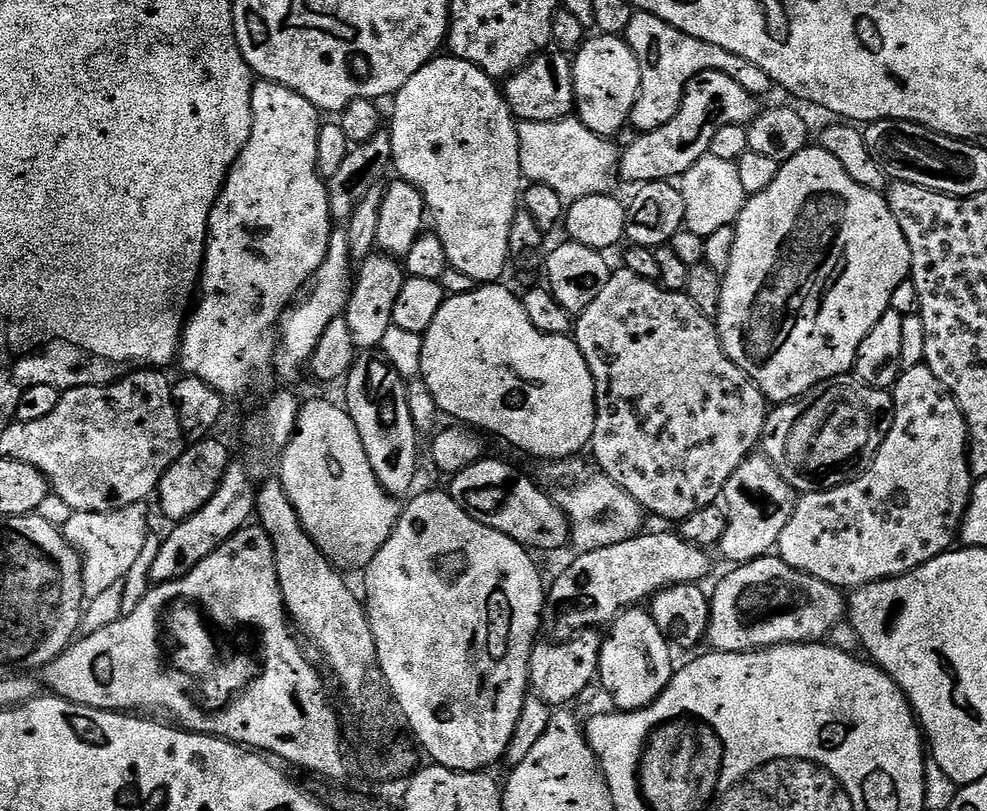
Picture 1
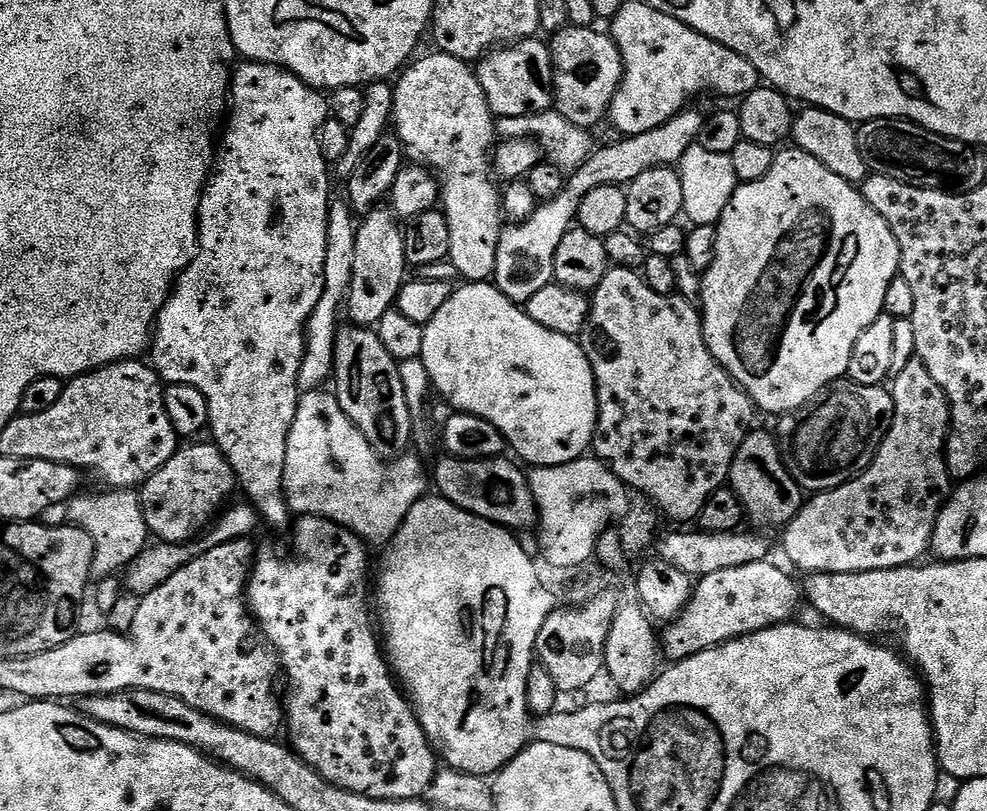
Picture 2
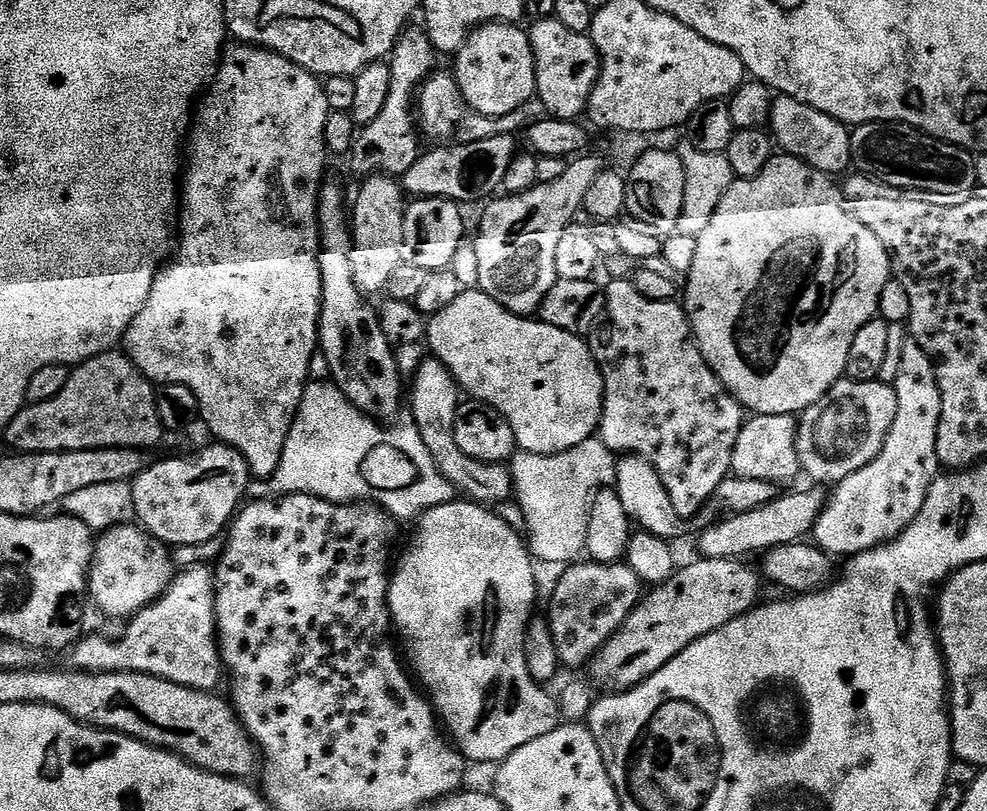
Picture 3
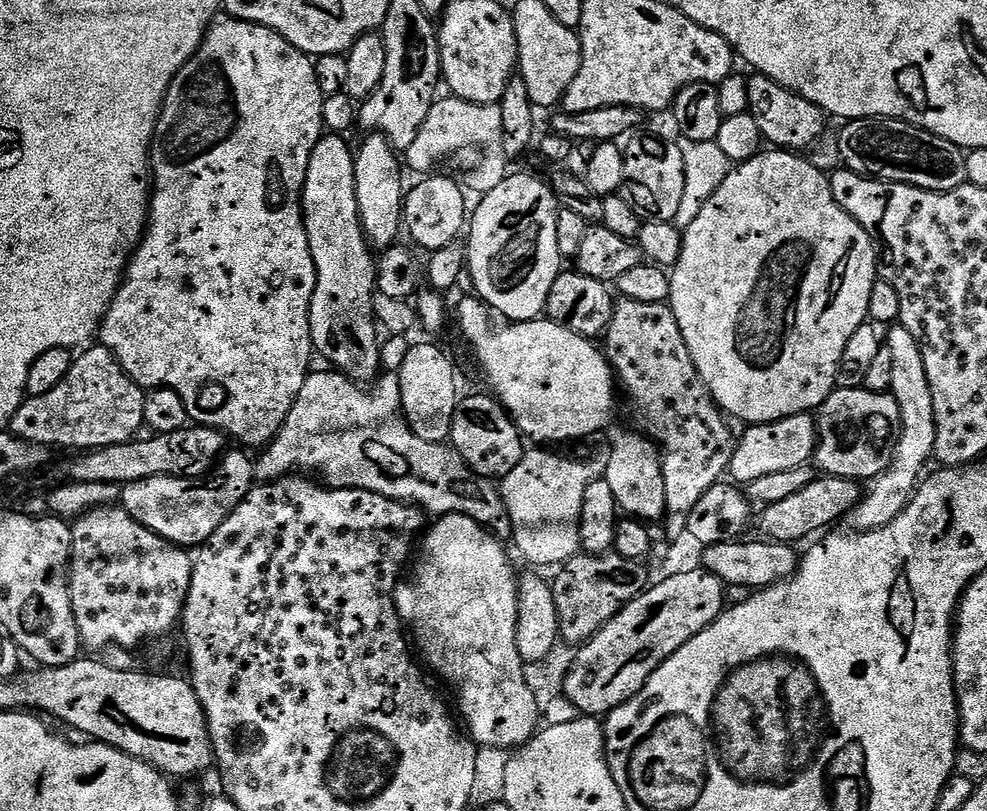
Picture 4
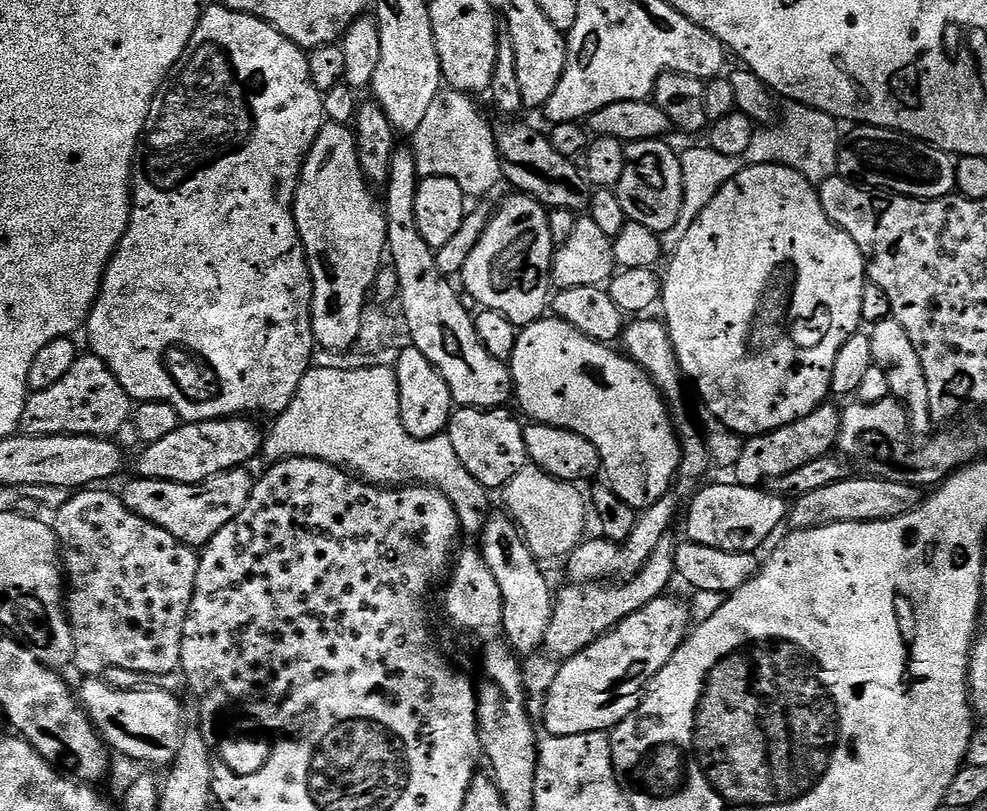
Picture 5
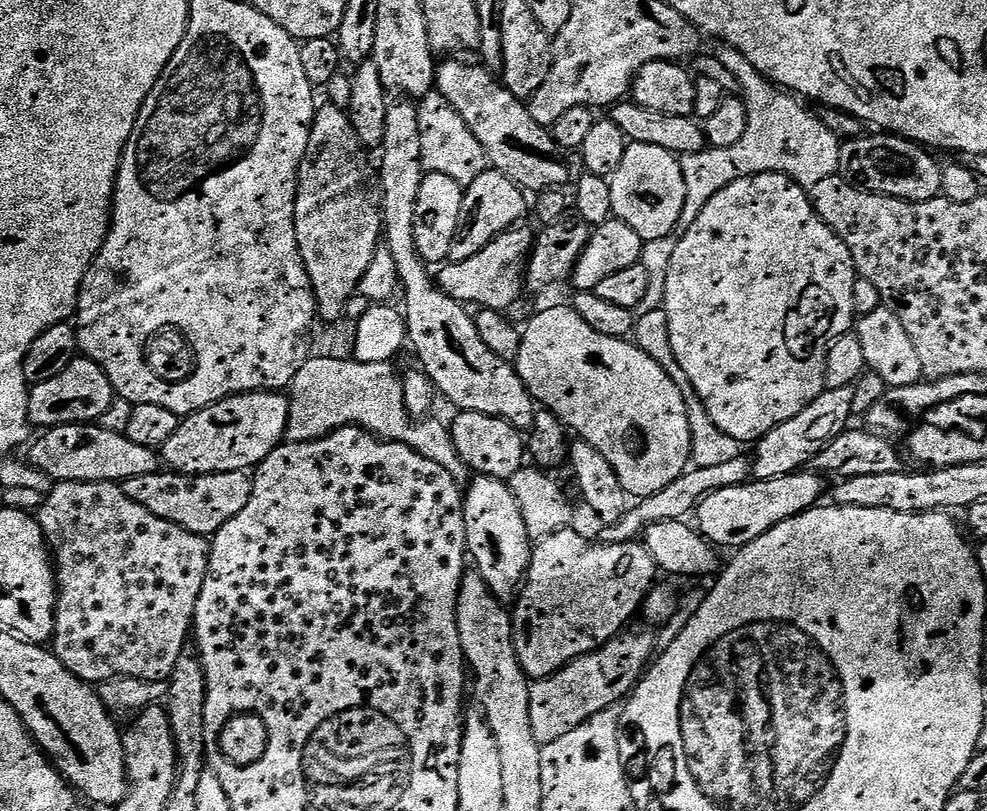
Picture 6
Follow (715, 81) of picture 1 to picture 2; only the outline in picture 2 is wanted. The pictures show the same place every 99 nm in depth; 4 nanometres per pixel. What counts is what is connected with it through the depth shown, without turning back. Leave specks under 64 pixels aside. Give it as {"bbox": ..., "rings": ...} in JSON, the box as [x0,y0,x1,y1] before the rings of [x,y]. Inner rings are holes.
{"bbox":[495,111,706,306],"rings":[[[692,111],[679,112],[670,122],[654,130],[646,130],[646,134],[626,136],[617,139],[617,144],[608,144],[605,148],[597,147],[588,157],[588,161],[567,177],[564,188],[556,197],[537,203],[536,209],[523,224],[505,227],[498,242],[495,291],[510,298],[515,304],[524,306],[530,298],[534,298],[534,294],[538,294],[538,290],[553,283],[554,254],[558,250],[558,242],[562,242],[568,229],[573,227],[582,198],[586,198],[590,190],[598,190],[598,186],[627,186],[646,170],[679,165],[682,154],[686,154],[686,150],[699,141],[706,119],[705,113]]]}

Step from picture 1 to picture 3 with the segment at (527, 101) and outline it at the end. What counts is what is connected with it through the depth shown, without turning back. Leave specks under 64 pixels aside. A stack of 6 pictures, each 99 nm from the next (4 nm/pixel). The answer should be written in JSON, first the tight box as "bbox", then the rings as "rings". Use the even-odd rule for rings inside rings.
{"bbox":[455,22,536,116],"rings":[[[493,22],[473,28],[468,41],[455,53],[456,85],[465,105],[476,116],[505,116],[520,112],[528,99],[536,96],[536,63],[532,38],[512,22]]]}

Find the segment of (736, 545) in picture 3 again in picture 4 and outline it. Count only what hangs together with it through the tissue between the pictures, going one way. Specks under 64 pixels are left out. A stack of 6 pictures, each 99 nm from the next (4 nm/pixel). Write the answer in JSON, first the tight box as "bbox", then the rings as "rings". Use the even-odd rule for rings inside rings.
{"bbox":[760,476,862,545],"rings":[[[827,476],[825,478],[814,478],[810,481],[810,483],[808,483],[807,486],[805,486],[805,488],[803,488],[802,490],[798,490],[798,494],[790,494],[790,498],[782,498],[782,502],[774,502],[773,504],[769,504],[767,505],[767,507],[765,507],[763,509],[764,512],[761,514],[760,516],[760,528],[763,533],[763,535],[765,537],[767,537],[767,539],[769,541],[778,543],[778,544],[790,544],[790,545],[795,545],[797,543],[796,540],[804,540],[807,538],[807,536],[812,536],[815,537],[817,534],[823,533],[825,530],[828,529],[824,529],[823,528],[828,528],[831,526],[831,524],[836,524],[841,521],[843,521],[845,518],[847,518],[849,516],[849,514],[854,510],[854,506],[858,506],[860,504],[860,498],[862,495],[862,488],[861,485],[859,483],[857,483],[857,481],[855,480],[846,480],[844,478],[838,478],[837,476]]]}

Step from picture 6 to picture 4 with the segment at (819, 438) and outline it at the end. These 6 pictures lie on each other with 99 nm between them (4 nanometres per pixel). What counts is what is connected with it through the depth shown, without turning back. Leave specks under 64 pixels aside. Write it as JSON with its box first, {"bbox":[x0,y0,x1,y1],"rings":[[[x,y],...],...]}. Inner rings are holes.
{"bbox":[730,415,816,486],"rings":[[[811,415],[791,416],[773,424],[753,424],[743,429],[744,437],[732,449],[730,476],[735,483],[746,486],[758,478],[782,474],[784,470],[803,468],[816,454],[816,420]]]}

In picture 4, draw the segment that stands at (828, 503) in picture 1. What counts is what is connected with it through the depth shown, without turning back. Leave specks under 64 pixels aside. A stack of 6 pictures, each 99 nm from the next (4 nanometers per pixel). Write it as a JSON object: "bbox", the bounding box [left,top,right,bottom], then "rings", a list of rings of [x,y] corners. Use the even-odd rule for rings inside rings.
{"bbox":[846,326,936,532],"rings":[[[892,326],[886,332],[886,347],[893,363],[893,383],[890,395],[898,402],[900,411],[900,439],[892,465],[881,476],[867,485],[860,504],[846,518],[853,532],[873,532],[898,518],[912,501],[913,495],[925,475],[924,467],[933,459],[936,450],[936,419],[934,398],[930,398],[930,382],[926,378],[926,362],[922,362],[922,350],[914,342],[914,334],[903,326]],[[924,472],[924,473],[923,473]],[[921,475],[921,476],[920,476]]]}

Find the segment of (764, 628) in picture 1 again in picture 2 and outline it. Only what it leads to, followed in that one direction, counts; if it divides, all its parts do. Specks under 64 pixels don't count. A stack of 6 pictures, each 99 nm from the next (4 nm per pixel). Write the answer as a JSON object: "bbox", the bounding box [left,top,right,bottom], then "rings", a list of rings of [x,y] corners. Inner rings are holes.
{"bbox":[662,559,802,662],"rings":[[[762,559],[758,562],[750,562],[750,566],[734,566],[730,570],[718,570],[718,574],[706,574],[705,576],[699,577],[699,579],[695,581],[694,591],[692,593],[692,597],[690,598],[690,602],[682,609],[682,611],[680,611],[680,615],[677,616],[675,620],[671,621],[667,627],[665,627],[668,629],[665,630],[664,634],[662,632],[663,655],[665,657],[668,655],[670,658],[669,661],[679,662],[681,660],[685,660],[688,656],[693,656],[699,652],[705,652],[711,648],[716,648],[720,644],[726,643],[728,640],[736,640],[740,636],[749,636],[751,632],[757,632],[763,628],[772,628],[776,624],[789,623],[789,621],[795,617],[792,615],[799,610],[800,604],[802,605],[801,585],[797,583],[797,581],[795,584],[795,582],[792,581],[791,578],[788,577],[778,565],[768,563],[769,561],[767,559]]]}

